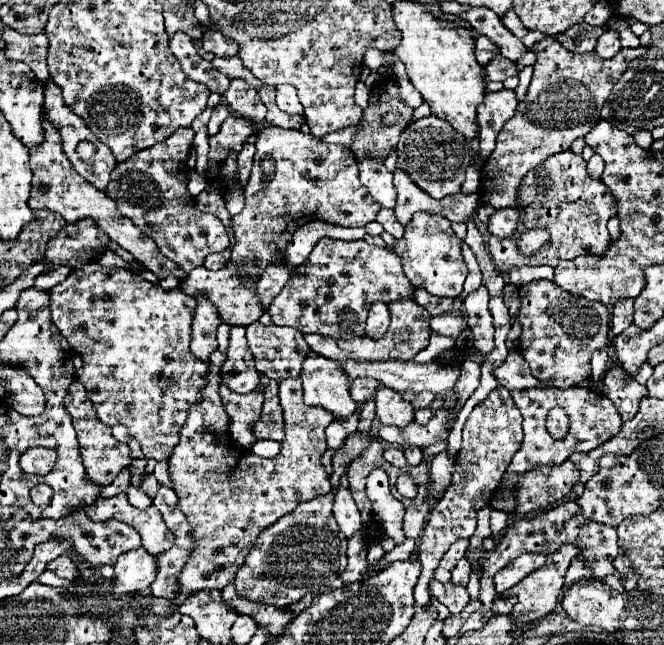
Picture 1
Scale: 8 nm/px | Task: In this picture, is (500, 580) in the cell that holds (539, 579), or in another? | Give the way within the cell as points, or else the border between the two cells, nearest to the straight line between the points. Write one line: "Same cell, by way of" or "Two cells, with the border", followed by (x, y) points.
Two cells, with the border (499, 596), (508, 588), (520, 582), (522, 578), (529, 576), (534, 570), (541, 568), (547, 562), (547, 555)

